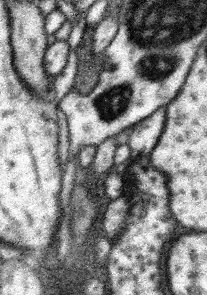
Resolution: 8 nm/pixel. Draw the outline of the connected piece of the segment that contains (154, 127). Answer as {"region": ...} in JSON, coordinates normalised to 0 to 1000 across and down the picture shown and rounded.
{"region":[[[778,366],[739,393],[652,420],[618,458],[614,492],[628,498],[628,532],[725,529],[739,502],[768,485],[797,444],[812,369]]]}

